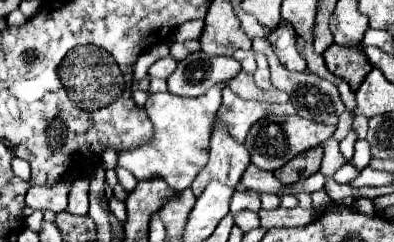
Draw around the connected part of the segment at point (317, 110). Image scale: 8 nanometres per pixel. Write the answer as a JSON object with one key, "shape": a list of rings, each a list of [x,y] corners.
{"shape":[[[255,38],[253,40],[253,50],[255,52],[263,52],[269,60],[269,68],[271,68],[271,84],[283,92],[287,92],[291,96],[291,104],[297,108],[297,114],[303,116],[303,118],[309,118],[309,120],[315,120],[319,124],[331,124],[335,126],[337,120],[339,120],[339,114],[345,112],[345,106],[341,102],[341,96],[337,92],[337,86],[311,74],[311,72],[291,72],[287,68],[283,68],[279,64],[279,58],[275,56],[273,48],[269,46],[267,38]]]}

